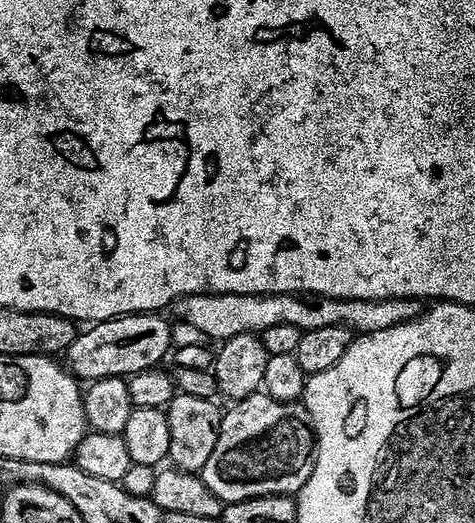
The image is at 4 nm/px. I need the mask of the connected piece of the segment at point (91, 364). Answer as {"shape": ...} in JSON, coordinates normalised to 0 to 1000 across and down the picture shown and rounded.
{"shape":[[[305,595],[293,602],[255,602],[187,620],[166,631],[160,652],[135,665],[135,700],[158,725],[196,728],[219,721],[272,721],[335,700],[341,685],[362,671],[356,608],[339,610],[333,598]]]}

